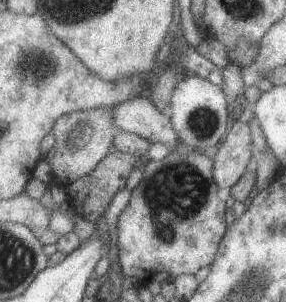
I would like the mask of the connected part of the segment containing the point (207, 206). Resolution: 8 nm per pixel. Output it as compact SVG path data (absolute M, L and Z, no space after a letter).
M171 151L161 160L156 161L149 159L144 165L143 179L138 185L138 188L133 190L130 204L122 211L117 225L119 260L124 273L129 277L137 277L139 279L138 283L147 285L151 281L162 282L164 279L173 282L181 275L199 274L201 268L211 266L216 259L217 249L220 249L219 243L223 243L221 239L224 239L223 235L225 235L225 232L228 230L227 222L225 222L225 203L219 199L217 192L217 185L215 185L215 181L213 181L213 161L209 159L209 156L199 151L193 151L187 154Z

